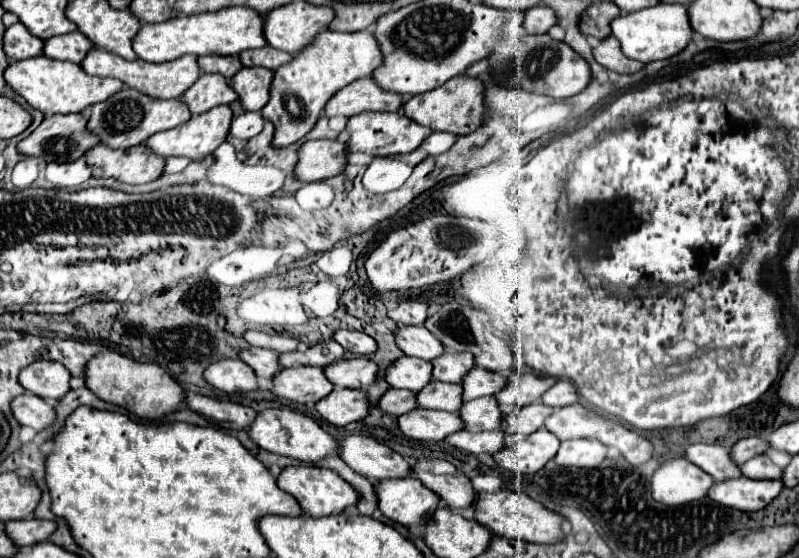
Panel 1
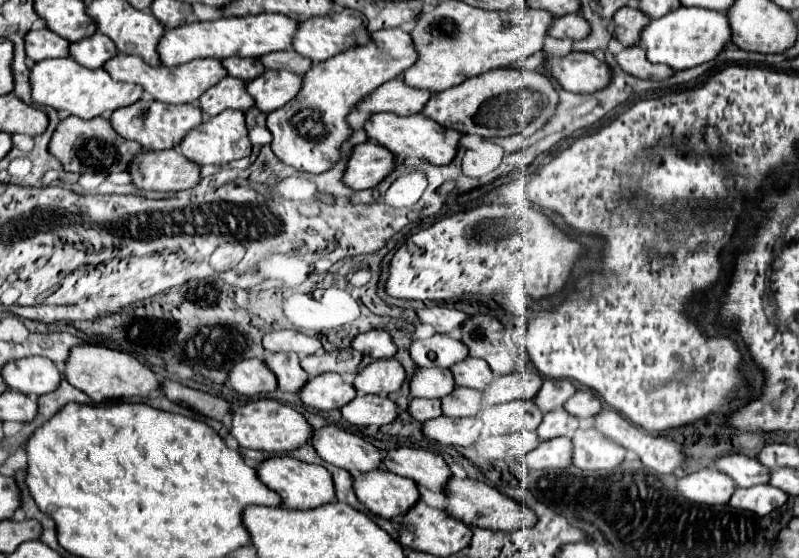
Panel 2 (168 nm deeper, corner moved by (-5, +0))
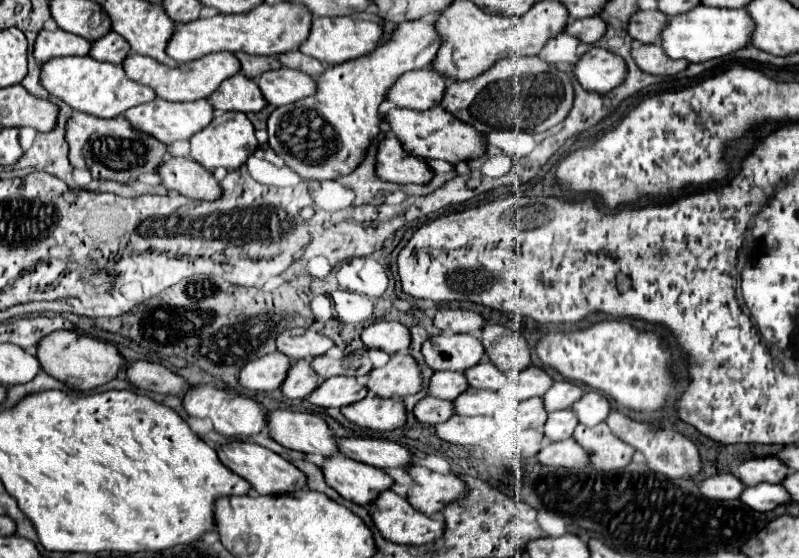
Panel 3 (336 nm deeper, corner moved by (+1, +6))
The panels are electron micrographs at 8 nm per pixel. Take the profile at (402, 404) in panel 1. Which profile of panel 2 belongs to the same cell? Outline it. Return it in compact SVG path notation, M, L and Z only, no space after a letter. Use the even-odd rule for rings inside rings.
M412 398L410 406L408 406L408 412L410 412L410 416L414 420L426 422L426 420L432 420L432 418L442 416L442 404L440 404L440 400L420 400L420 398Z

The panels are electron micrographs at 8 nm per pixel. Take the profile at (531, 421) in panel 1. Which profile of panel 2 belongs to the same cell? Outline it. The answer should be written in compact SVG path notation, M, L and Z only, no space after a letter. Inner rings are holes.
M558 408L558 410L544 414L544 420L538 426L536 434L540 436L540 440L550 440L550 438L558 438L558 436L572 436L574 430L578 430L578 426L580 426L578 418L568 414L564 408Z

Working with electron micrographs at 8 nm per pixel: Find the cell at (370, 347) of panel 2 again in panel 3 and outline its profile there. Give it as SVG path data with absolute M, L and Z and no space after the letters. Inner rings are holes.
M376 322L362 332L362 344L366 348L376 348L386 354L404 352L410 346L408 328L400 322Z

